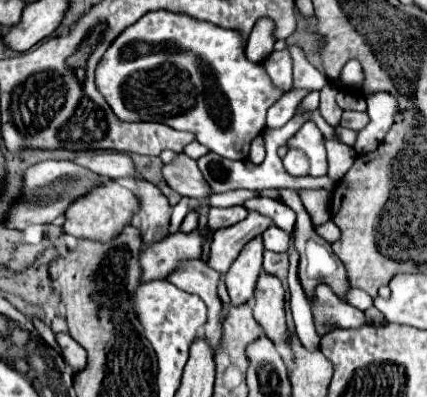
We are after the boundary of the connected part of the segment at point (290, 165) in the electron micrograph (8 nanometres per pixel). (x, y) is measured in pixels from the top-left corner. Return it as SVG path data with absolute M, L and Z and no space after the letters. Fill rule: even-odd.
M291 147L289 153L283 157L283 165L293 175L307 175L309 173L309 159L301 149Z

